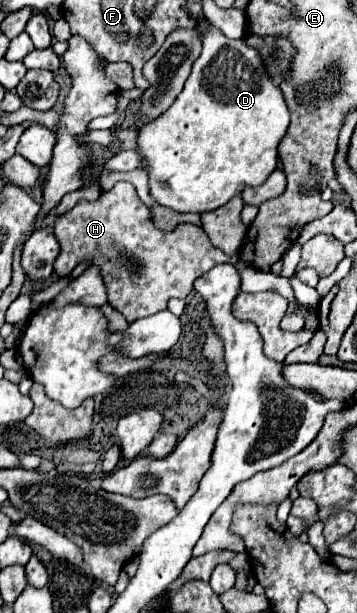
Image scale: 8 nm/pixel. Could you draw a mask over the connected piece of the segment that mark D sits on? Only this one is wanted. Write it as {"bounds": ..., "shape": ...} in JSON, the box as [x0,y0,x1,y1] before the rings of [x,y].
{"bounds":[104,25,290,213],"shape":[[[206,25],[206,33],[202,35],[202,53],[194,61],[192,73],[190,73],[190,77],[188,77],[182,93],[176,97],[176,101],[170,105],[170,109],[166,109],[160,117],[156,117],[154,121],[150,121],[148,125],[144,125],[140,129],[140,135],[138,135],[138,151],[128,151],[128,153],[122,151],[122,153],[110,157],[104,165],[106,165],[108,171],[110,169],[116,169],[116,171],[134,171],[136,167],[144,167],[142,161],[140,161],[140,157],[146,157],[148,175],[150,175],[150,193],[152,193],[152,197],[160,205],[166,205],[166,207],[170,207],[170,209],[174,209],[178,213],[204,213],[204,211],[212,211],[212,209],[218,209],[218,207],[226,205],[234,195],[240,195],[244,187],[248,187],[248,185],[256,185],[258,187],[258,185],[262,185],[270,177],[270,173],[278,165],[278,145],[284,139],[284,135],[288,131],[288,125],[290,125],[290,113],[288,113],[288,107],[284,103],[282,91],[272,81],[272,77],[270,77],[270,73],[268,73],[268,69],[266,69],[266,65],[264,65],[264,61],[262,61],[262,57],[258,53],[258,49],[252,49],[250,45],[246,45],[244,39],[238,39],[238,41],[228,39],[216,27]]]}

